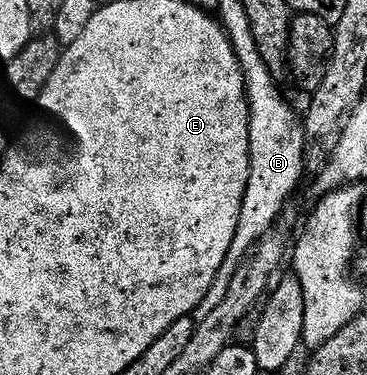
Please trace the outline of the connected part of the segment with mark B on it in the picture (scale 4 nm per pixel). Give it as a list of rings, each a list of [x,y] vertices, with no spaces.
[[[262,80],[259,87],[267,92],[263,96],[263,108],[271,121],[262,124],[259,118],[251,121],[251,169],[249,186],[245,190],[245,202],[241,206],[240,233],[255,232],[263,234],[268,231],[267,220],[275,220],[283,203],[295,192],[295,187],[303,180],[305,165],[305,132],[295,125],[295,112],[287,104],[282,104],[271,91],[277,88],[276,81]]]

